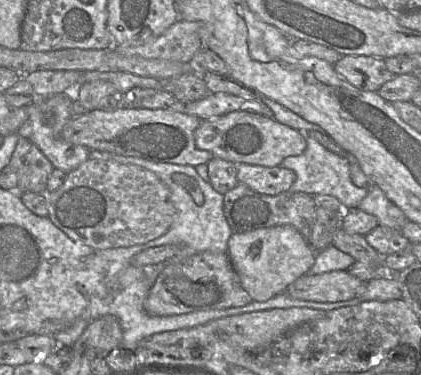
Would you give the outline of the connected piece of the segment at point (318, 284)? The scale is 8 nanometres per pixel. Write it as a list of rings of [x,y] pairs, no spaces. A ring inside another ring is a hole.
[[[347,270],[305,274],[290,284],[285,292],[294,299],[314,302],[351,300],[361,294],[364,282]]]

